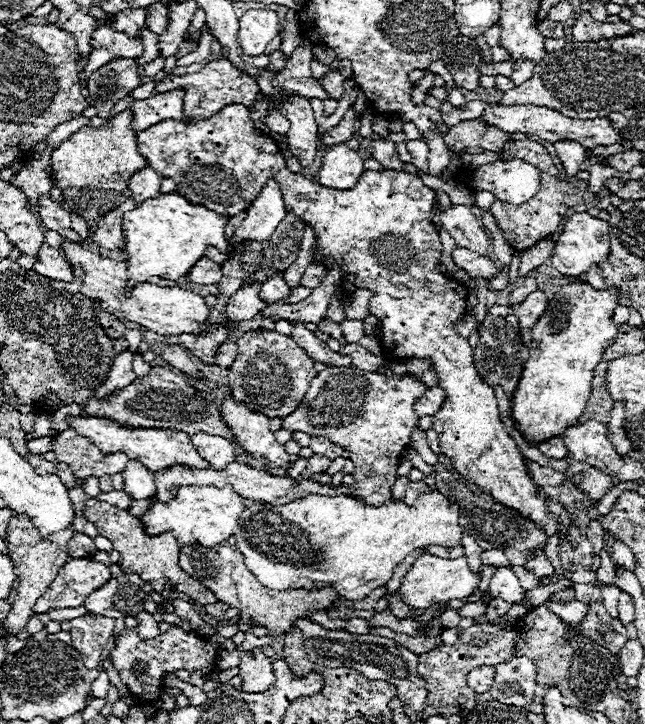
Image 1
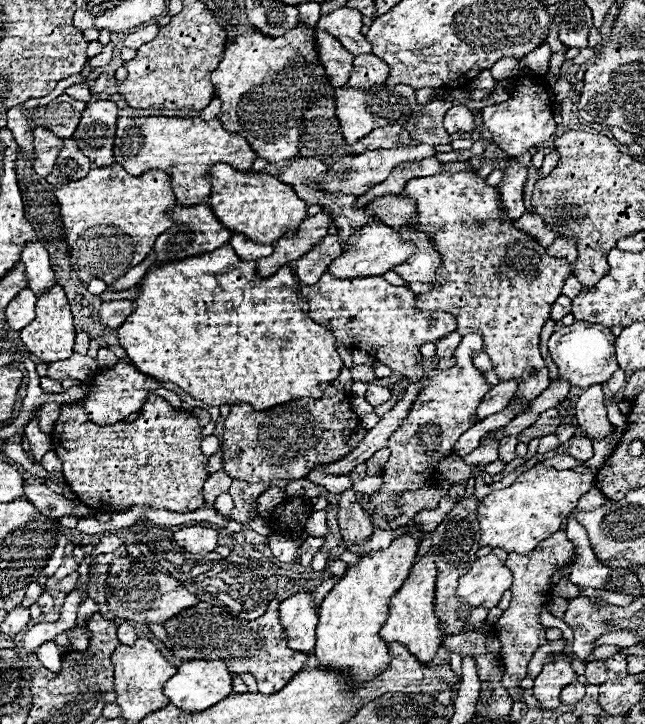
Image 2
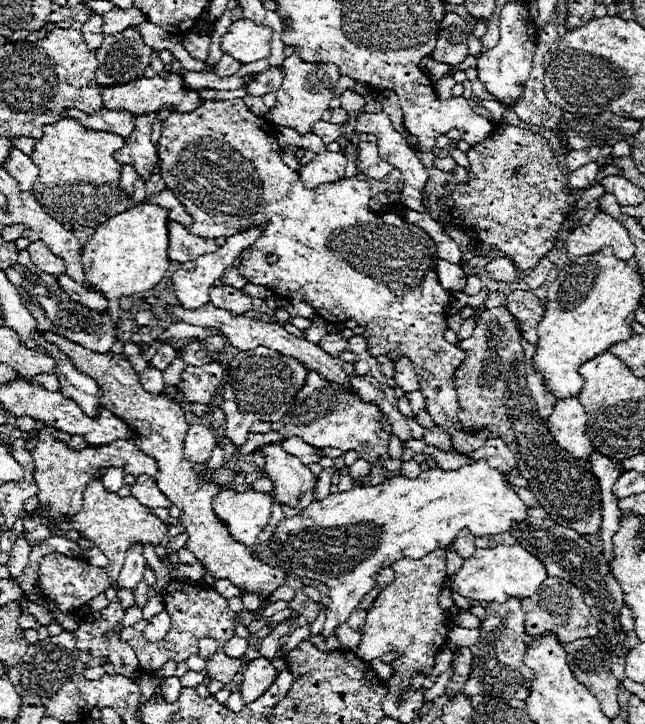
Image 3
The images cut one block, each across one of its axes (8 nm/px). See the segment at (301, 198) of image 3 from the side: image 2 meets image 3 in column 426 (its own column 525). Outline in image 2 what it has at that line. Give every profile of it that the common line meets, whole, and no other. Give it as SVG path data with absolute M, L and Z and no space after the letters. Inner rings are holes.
M440 172L434 176L412 178L406 184L406 196L416 202L416 216L412 216L408 224L412 224L412 230L416 232L426 232L442 256L436 278L430 282L434 288L418 294L416 308L446 310L458 320L456 332L460 336L480 334L484 340L484 352L490 356L498 378L518 382L512 402L516 402L520 412L526 412L550 384L548 368L544 366L538 346L540 330L550 318L550 306L560 296L562 282L572 274L572 266L566 260L550 258L546 250L538 246L538 242L528 238L528 234L514 230L512 222L502 220L498 188L488 186L474 172ZM478 222L484 222L484 228L478 228ZM498 264L502 264L502 274L496 270Z

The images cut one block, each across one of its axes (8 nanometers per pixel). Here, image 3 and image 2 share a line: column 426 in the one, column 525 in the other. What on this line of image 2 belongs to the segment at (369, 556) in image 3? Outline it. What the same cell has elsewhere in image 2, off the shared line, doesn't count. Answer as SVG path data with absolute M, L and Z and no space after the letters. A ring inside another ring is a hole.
M536 464L522 472L510 488L494 490L480 500L478 526L480 546L504 548L506 552L530 554L534 546L554 532L576 508L578 500L594 486L592 474L578 474L574 470L554 470L550 466Z

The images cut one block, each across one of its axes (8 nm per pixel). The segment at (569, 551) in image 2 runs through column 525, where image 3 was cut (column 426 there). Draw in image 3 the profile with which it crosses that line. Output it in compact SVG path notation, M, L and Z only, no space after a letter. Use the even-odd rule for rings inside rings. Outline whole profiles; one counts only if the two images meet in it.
M438 548L426 554L426 558L402 558L394 562L392 570L396 574L394 582L378 594L368 610L356 654L362 660L374 660L390 650L398 650L400 658L392 662L396 676L388 680L386 686L392 690L404 690L410 686L410 680L416 672L422 672L426 678L430 676L430 670L434 668L434 656L446 644L446 634L450 632L450 620L438 602L446 578L446 556L444 550Z

